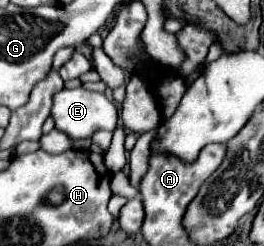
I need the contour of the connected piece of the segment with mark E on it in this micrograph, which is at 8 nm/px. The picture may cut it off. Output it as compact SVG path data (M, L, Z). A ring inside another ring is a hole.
M80 87L80 89L60 89L58 93L54 93L54 103L52 103L50 115L52 115L58 131L66 133L70 139L86 139L86 137L92 137L100 129L114 131L116 119L118 119L118 109L108 95L86 91Z

